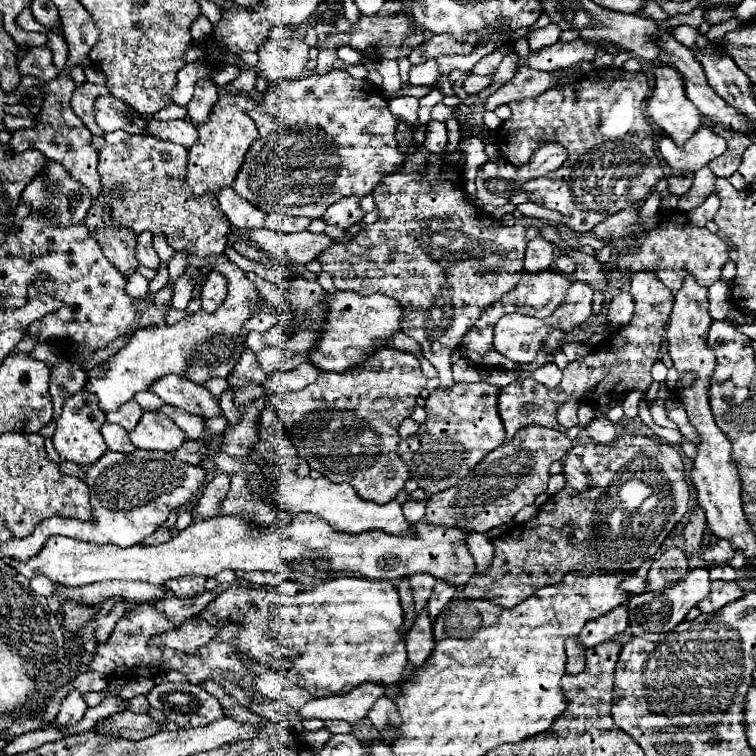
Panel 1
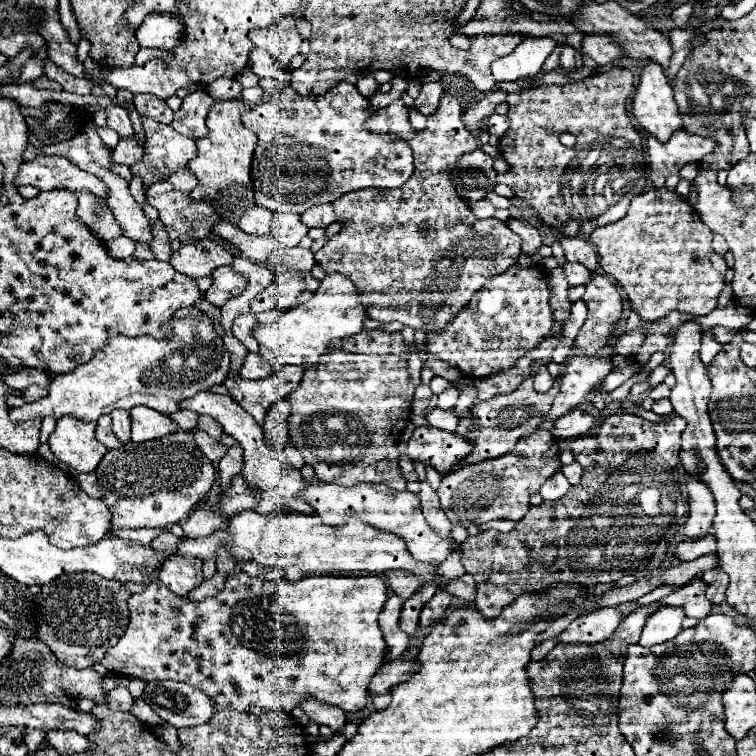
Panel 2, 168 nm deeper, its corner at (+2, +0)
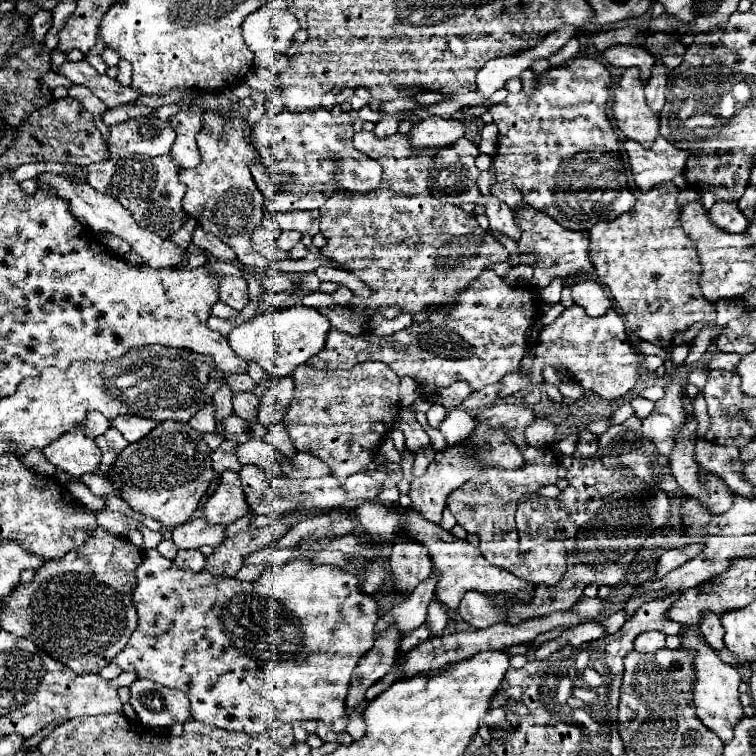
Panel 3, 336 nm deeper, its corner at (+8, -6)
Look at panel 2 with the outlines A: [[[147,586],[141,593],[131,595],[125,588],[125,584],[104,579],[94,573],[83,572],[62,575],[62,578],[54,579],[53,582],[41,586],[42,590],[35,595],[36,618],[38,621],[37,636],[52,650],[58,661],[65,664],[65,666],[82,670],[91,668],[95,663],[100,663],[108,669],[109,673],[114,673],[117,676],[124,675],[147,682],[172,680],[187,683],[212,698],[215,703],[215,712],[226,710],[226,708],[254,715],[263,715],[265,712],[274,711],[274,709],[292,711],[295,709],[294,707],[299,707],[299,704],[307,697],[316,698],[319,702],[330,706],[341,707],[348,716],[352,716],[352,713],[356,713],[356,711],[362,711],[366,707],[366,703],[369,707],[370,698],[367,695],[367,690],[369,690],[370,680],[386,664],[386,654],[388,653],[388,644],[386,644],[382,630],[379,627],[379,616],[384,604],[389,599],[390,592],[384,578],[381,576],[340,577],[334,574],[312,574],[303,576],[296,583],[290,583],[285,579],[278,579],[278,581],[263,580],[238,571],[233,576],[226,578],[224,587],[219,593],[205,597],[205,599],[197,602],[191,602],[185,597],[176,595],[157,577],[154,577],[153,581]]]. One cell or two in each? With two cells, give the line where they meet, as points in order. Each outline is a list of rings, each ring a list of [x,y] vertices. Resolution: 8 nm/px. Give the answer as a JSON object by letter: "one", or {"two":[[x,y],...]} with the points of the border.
{"A":{"two":[[131,595],[126,602],[128,623],[125,630],[104,653],[99,662]]}}

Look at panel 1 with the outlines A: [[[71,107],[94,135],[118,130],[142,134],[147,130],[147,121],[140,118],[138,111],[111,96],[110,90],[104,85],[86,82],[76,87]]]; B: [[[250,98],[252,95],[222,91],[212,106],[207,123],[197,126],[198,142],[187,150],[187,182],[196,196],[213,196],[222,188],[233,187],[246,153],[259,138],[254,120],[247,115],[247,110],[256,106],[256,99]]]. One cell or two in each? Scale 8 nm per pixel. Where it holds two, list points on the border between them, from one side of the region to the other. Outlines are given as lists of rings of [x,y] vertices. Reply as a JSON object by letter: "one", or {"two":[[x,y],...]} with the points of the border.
{"A":{"two":[[110,96],[100,96],[93,104],[95,123],[102,132]]},"B":"one"}

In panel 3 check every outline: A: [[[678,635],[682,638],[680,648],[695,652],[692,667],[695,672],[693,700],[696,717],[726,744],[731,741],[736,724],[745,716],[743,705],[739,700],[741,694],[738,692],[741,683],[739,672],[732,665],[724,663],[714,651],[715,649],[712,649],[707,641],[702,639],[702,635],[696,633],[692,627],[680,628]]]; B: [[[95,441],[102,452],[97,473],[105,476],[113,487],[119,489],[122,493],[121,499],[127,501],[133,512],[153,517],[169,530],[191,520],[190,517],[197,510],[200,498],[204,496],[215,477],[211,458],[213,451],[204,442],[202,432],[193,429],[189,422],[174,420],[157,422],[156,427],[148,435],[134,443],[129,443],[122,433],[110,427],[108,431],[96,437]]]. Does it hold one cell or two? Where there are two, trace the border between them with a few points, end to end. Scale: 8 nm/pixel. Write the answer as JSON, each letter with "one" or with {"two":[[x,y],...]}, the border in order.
{"A":"one","B":{"two":[[129,443],[119,453],[109,473],[105,476]]}}

